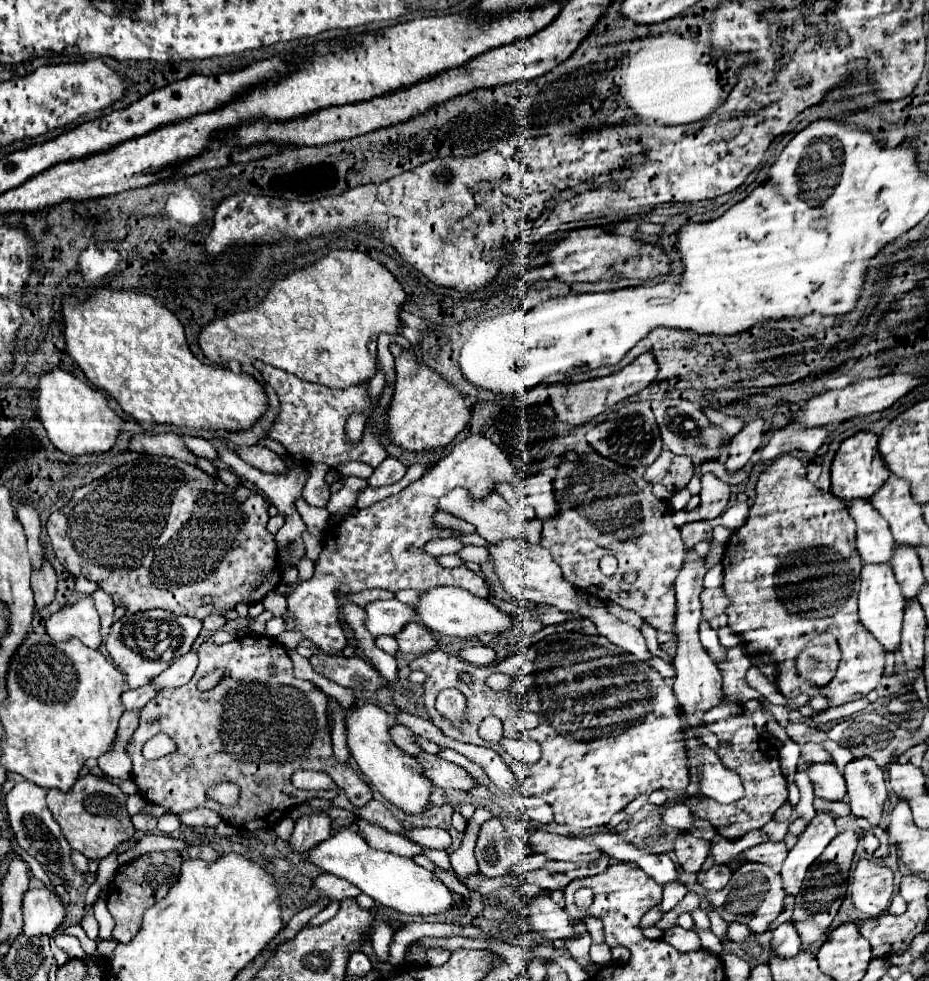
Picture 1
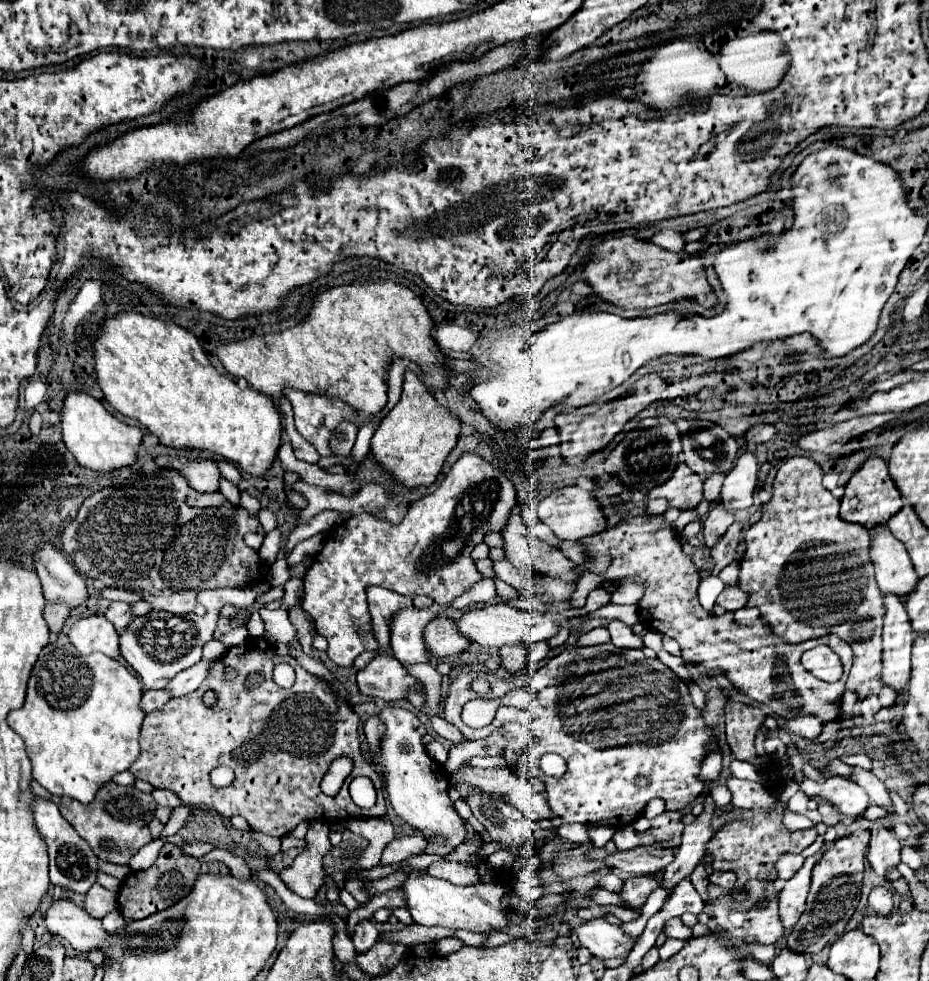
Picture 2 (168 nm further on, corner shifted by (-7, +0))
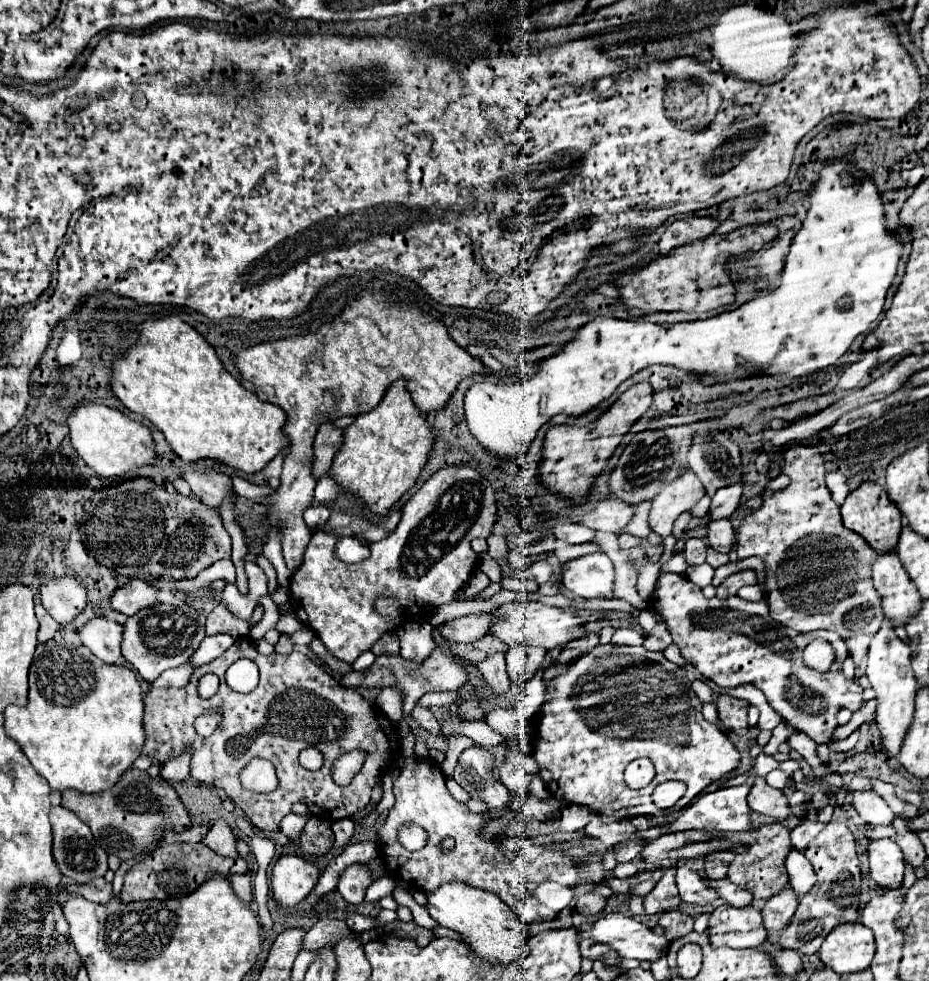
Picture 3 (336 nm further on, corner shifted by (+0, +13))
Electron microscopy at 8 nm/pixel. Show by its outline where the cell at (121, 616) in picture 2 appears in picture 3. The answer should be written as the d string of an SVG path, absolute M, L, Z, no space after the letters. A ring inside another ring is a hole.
M131 579L127 585L113 593L111 607L125 615L135 615L141 609L155 607L159 603L159 589L147 579Z

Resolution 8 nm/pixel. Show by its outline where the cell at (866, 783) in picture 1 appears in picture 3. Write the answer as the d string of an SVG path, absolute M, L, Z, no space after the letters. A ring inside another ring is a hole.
M877 839L869 843L869 875L881 889L901 887L903 885L903 873L905 873L905 861L903 853L891 839Z

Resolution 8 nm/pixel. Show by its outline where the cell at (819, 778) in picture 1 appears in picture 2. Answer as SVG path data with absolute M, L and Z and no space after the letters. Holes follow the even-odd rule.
M830 776L822 784L820 798L830 802L838 812L848 818L858 818L868 808L868 794L844 776Z

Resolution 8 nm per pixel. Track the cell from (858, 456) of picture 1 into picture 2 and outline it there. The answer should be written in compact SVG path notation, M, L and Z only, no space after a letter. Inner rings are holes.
M868 456L846 484L846 492L844 492L844 498L840 504L840 516L846 522L858 522L858 524L870 528L874 524L886 522L902 506L904 506L902 496L898 492L896 484L888 476L886 460L882 456Z

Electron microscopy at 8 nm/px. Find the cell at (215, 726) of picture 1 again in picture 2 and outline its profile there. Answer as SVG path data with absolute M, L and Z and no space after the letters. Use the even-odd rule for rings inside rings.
M248 636L242 644L228 648L228 652L216 660L214 668L210 668L206 680L200 684L198 690L192 694L186 694L182 698L172 698L168 700L162 710L150 712L140 730L140 756L138 760L130 766L130 772L144 780L150 782L154 788L170 790L174 792L186 806L190 808L210 808L218 812L224 818L230 816L242 816L250 824L252 830L270 834L270 836L286 836L290 834L298 822L302 820L320 820L320 818L380 818L386 814L386 802L384 802L384 784L378 772L368 764L360 752L360 740L358 740L358 714L338 698L336 690L322 678L308 674L296 658L292 656L278 656L274 646L264 640L264 638L254 638ZM278 662L288 662L296 670L296 682L292 688L284 690L274 684L272 680L272 668ZM232 666L238 670L238 678L234 682L224 682L224 668ZM258 672L262 680L246 688L246 676ZM214 690L216 692L216 704L206 706L202 696L204 692ZM346 756L354 762L352 774L344 780L340 792L336 796L326 796L320 790L320 782L324 774L328 772L330 764ZM216 766L230 766L236 772L236 778L230 786L226 788L214 788L210 784L210 770ZM356 776L366 776L374 782L376 792L378 792L378 802L374 808L364 810L358 808L350 794L348 786Z

